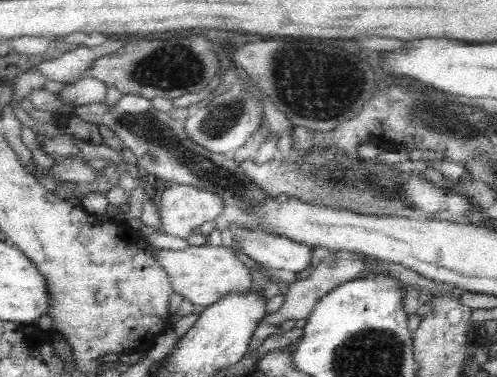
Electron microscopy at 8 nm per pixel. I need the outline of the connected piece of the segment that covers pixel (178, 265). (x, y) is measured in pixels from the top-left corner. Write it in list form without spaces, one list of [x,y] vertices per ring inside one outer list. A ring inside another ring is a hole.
[[[205,244],[203,246],[189,246],[181,250],[153,248],[153,255],[159,262],[159,265],[167,272],[173,292],[183,296],[185,300],[191,302],[199,309],[204,309],[211,304],[219,302],[219,299],[227,293],[245,292],[245,289],[249,289],[254,281],[250,272],[251,269],[239,260],[238,254],[224,245],[212,246]]]

